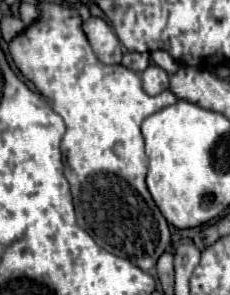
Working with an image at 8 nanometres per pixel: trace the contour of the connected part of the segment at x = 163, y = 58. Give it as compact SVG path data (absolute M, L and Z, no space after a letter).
M154 50L154 52L150 52L150 60L152 60L156 66L164 68L168 74L174 74L174 72L178 70L178 62L176 62L168 52L164 52L164 50Z

